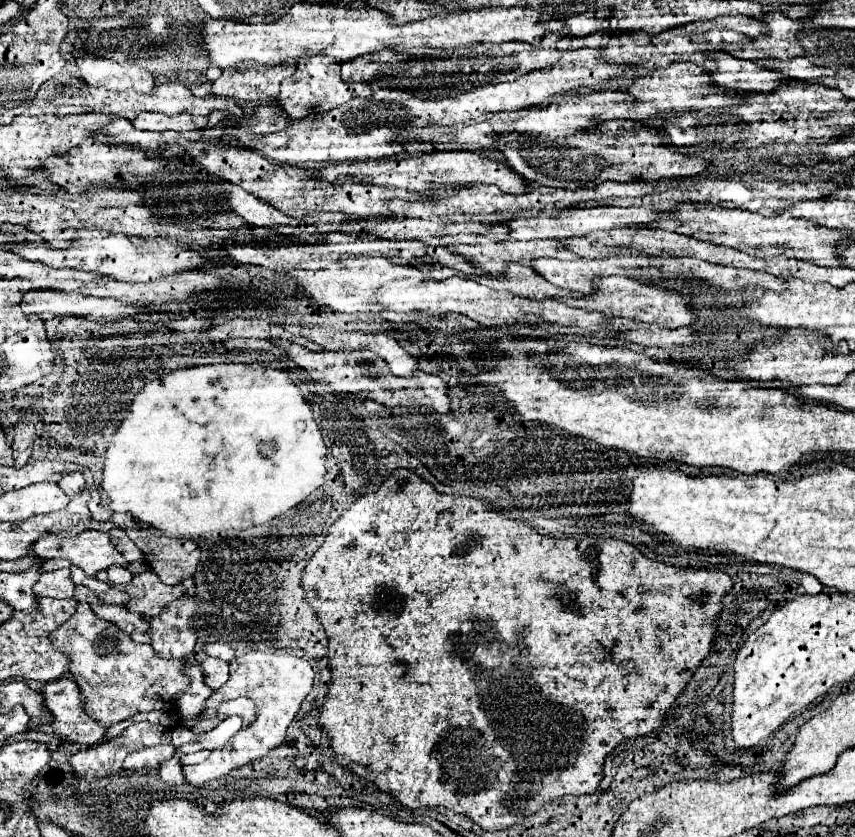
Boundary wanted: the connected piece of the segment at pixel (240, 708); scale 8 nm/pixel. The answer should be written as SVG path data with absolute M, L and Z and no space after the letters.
M241 697L241 699L233 699L233 701L225 701L221 707L219 707L219 717L225 719L229 715L239 715L243 717L243 727L247 727L253 717L255 717L255 705L253 701Z

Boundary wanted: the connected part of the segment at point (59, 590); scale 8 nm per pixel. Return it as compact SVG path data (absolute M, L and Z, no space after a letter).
M57 569L51 573L43 573L35 583L33 593L39 597L73 597L75 583L69 577L69 569Z

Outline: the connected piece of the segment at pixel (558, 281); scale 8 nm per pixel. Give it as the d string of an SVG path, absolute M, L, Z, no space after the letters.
M619 255L619 257L607 257L607 259L575 259L575 261L559 261L559 259L537 259L531 263L531 267L543 275L547 281L551 281L557 287L565 287L579 293L591 293L593 279L595 277L609 277L609 275L641 275L641 269L647 269L651 273L651 265L633 265L635 255Z

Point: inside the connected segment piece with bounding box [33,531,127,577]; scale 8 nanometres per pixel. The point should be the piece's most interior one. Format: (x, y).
(93, 551)

